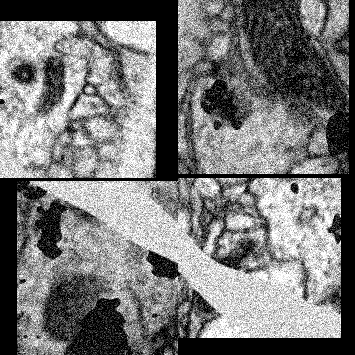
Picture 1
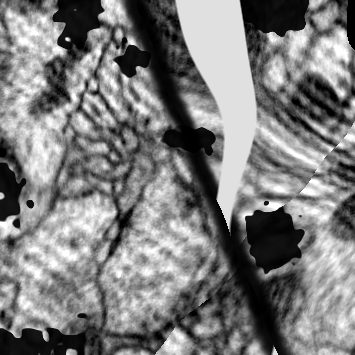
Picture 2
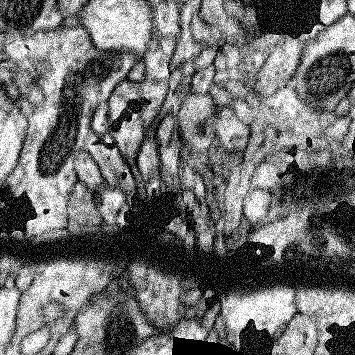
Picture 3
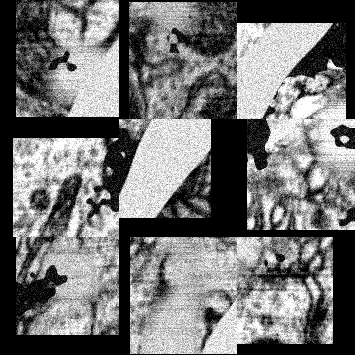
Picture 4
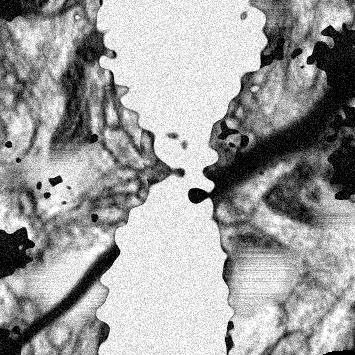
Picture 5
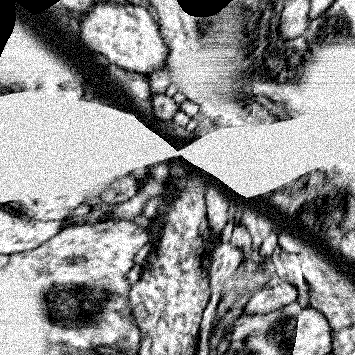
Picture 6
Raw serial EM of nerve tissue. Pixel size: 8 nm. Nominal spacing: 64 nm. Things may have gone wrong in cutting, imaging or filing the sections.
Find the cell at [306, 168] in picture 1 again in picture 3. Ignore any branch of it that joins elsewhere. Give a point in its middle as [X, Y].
[256, 206]

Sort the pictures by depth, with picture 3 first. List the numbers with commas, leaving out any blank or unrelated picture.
3, 5, 2, 6, 4, 1

